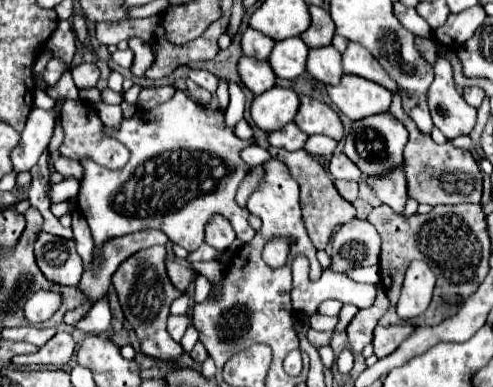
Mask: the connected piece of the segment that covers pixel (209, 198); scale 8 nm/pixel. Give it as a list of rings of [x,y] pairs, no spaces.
[[[176,91],[170,101],[150,111],[138,109],[130,119],[122,117],[122,123],[118,127],[104,127],[104,133],[118,135],[118,139],[130,149],[132,157],[128,165],[120,171],[108,171],[86,157],[80,159],[80,165],[84,167],[84,177],[78,191],[78,211],[86,217],[96,245],[106,239],[122,237],[142,229],[160,229],[174,245],[180,245],[186,251],[196,251],[204,241],[204,229],[212,215],[226,217],[242,243],[252,241],[254,229],[248,223],[250,211],[246,207],[240,207],[234,197],[240,181],[250,171],[250,167],[240,159],[240,149],[254,141],[238,139],[234,131],[224,125],[224,115],[208,107],[204,109],[184,91]]]

